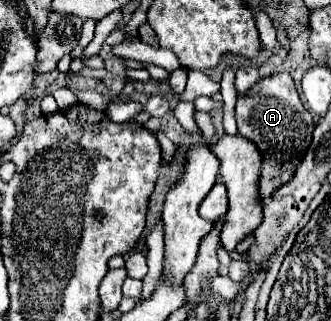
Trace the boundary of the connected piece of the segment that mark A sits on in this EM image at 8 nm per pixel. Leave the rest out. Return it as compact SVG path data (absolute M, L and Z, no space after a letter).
M274 73L270 77L260 79L246 95L238 95L236 123L238 133L254 141L262 151L264 163L260 179L260 197L268 197L270 193L274 193L274 189L278 189L292 177L298 161L304 157L314 131L312 115L302 105L292 77L288 73Z

